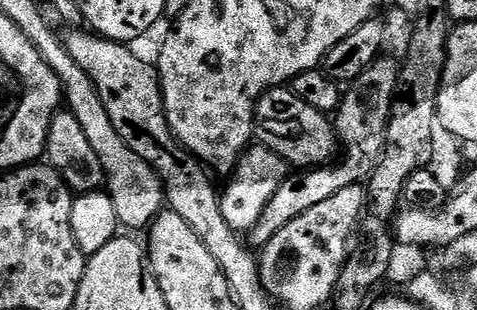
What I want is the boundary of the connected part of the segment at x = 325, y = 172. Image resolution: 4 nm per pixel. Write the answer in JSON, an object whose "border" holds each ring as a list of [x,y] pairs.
{"border":[[[382,55],[379,56],[378,60],[373,61],[368,67],[368,71],[364,71],[364,75],[360,75],[355,81],[349,82],[348,88],[343,92],[342,102],[338,104],[336,110],[338,121],[333,122],[333,130],[340,142],[342,165],[330,163],[325,167],[315,167],[309,171],[299,172],[297,174],[299,177],[287,176],[286,181],[276,191],[276,195],[272,195],[272,199],[268,201],[268,207],[264,209],[264,215],[260,217],[256,227],[251,229],[248,234],[249,244],[255,250],[265,249],[266,244],[276,235],[276,231],[288,227],[288,223],[292,219],[300,219],[300,215],[304,215],[304,211],[312,211],[312,207],[320,207],[320,203],[324,203],[324,199],[332,199],[332,195],[344,191],[344,187],[352,187],[365,182],[370,174],[374,172],[374,168],[380,163],[380,159],[384,155],[388,123],[390,122],[390,109],[394,105],[394,95],[398,92],[399,68],[400,65],[397,60],[395,62],[389,61],[386,55]]]}

